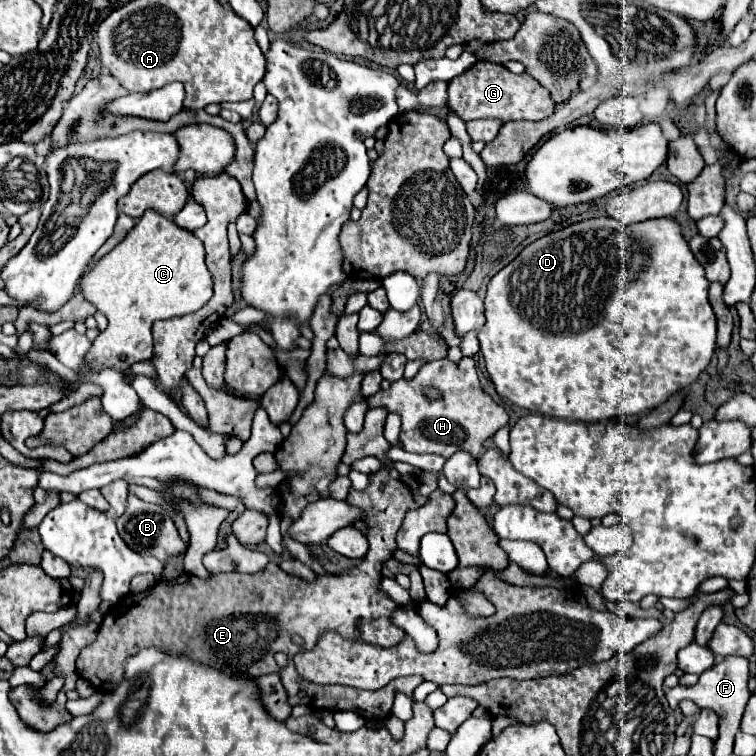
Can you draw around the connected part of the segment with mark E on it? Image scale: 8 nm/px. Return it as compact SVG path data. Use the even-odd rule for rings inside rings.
M383 466L371 474L371 484L365 490L351 490L347 500L373 512L373 516L365 520L369 524L367 540L371 542L371 550L357 568L339 576L319 576L313 584L285 574L277 564L269 564L265 572L253 576L221 572L199 578L183 572L175 580L161 580L143 594L143 600L135 602L135 596L129 594L105 614L95 642L85 646L77 656L77 674L97 692L109 694L125 680L125 660L135 656L141 648L155 648L245 680L279 672L289 706L305 704L333 712L351 710L367 720L387 718L391 714L393 694L405 692L411 696L413 688L423 682L421 676L397 678L379 690L357 690L353 686L317 686L301 680L293 666L293 656L301 648L313 648L327 632L381 648L395 646L403 636L403 630L389 622L389 612L395 610L397 604L379 592L379 580L381 564L391 558L391 552L397 548L395 534L401 528L403 516L411 508L425 504L425 498L419 494L419 480L415 476L401 476L395 468ZM293 634L303 638L303 646L291 640ZM275 652L289 656L285 670L277 668L273 660Z

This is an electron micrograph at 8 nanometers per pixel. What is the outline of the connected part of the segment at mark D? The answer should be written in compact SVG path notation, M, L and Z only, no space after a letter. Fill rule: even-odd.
M601 216L601 218L589 218L571 224L563 230L551 232L531 242L527 248L521 250L521 254L513 262L509 262L503 270L499 270L489 280L487 294L485 294L487 320L479 330L481 352L485 356L489 378L493 380L497 394L505 396L507 400L511 400L513 404L525 410L541 412L542 415L551 418L565 418L575 422L599 422L607 418L639 416L641 412L649 412L659 404L667 402L669 396L677 394L679 390L691 386L699 378L699 374L709 366L717 340L717 318L709 304L707 292L709 292L709 280L705 278L705 270L701 268L701 264L697 264L681 232L681 224L675 218L653 218L653 220L625 226L619 220L613 220L611 216Z

